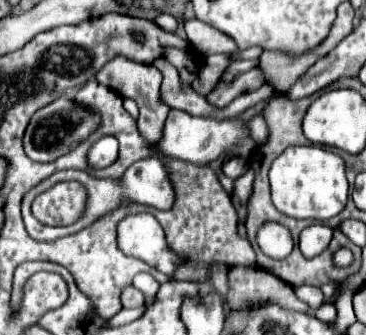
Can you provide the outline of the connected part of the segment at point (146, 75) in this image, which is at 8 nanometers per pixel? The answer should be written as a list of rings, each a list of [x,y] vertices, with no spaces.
[[[116,55],[116,57],[112,57],[112,59],[96,73],[96,81],[98,81],[100,85],[110,87],[112,91],[116,91],[116,93],[122,95],[122,97],[130,97],[130,99],[136,101],[140,111],[137,120],[140,135],[142,135],[146,141],[150,141],[150,143],[158,141],[158,137],[160,137],[160,133],[162,133],[162,121],[166,119],[166,113],[170,111],[170,107],[168,107],[168,105],[162,101],[162,97],[160,97],[160,87],[162,87],[164,75],[162,75],[154,65],[144,67],[142,63],[136,63],[136,61],[122,57],[122,55]]]

